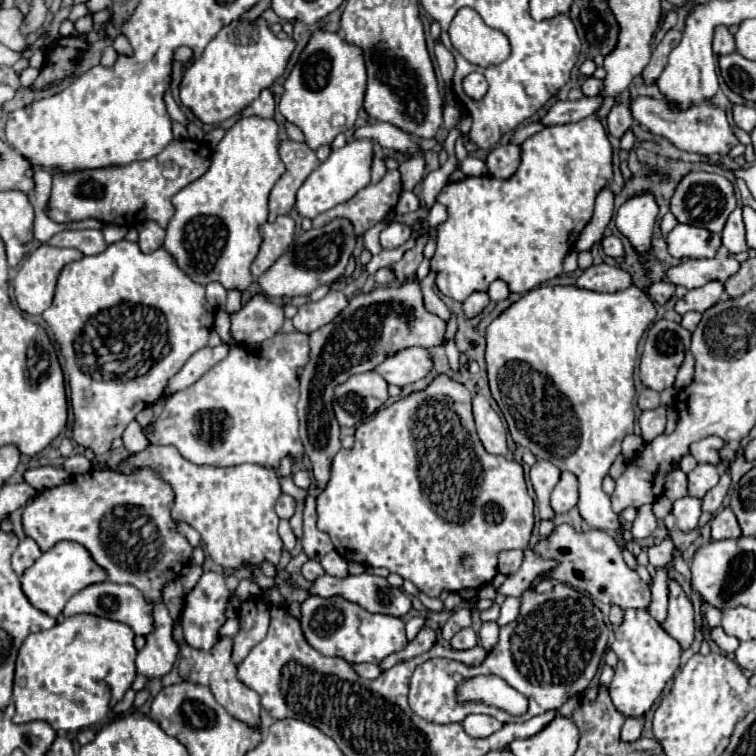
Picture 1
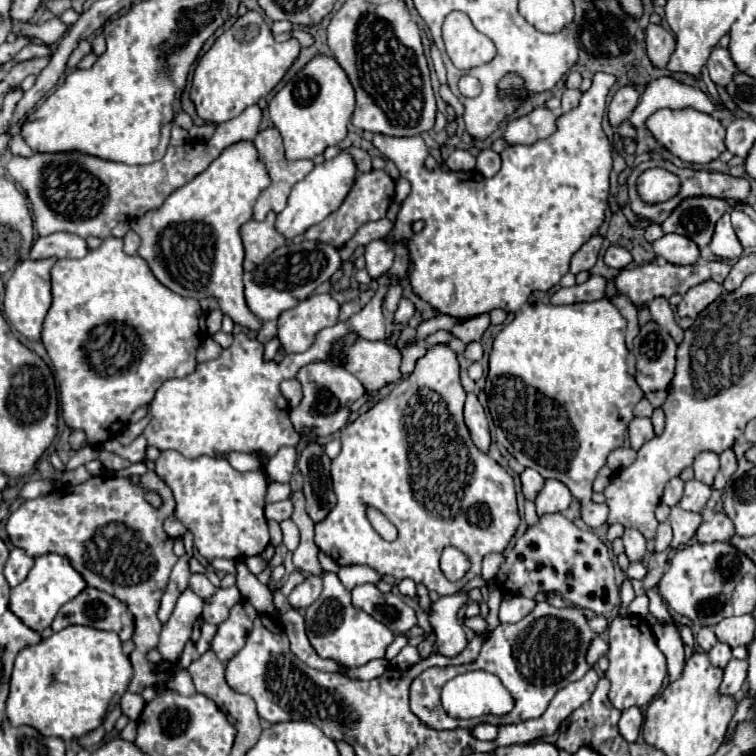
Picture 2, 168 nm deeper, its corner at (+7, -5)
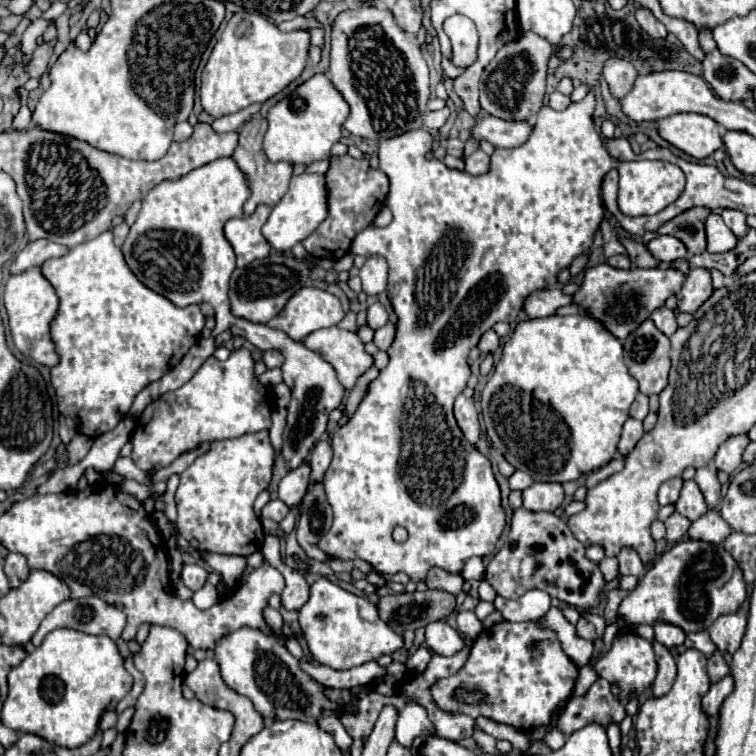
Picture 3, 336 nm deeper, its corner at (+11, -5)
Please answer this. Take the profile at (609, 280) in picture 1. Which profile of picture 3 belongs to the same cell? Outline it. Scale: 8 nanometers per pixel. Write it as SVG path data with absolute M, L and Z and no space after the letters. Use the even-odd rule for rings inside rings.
M548 288L528 294L522 308L528 314L528 318L546 318L554 314L556 308L572 304L572 296L566 296L560 288Z

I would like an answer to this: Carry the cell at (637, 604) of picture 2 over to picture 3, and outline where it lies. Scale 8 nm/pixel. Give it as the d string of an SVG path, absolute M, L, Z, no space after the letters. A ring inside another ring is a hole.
M684 540L664 552L650 570L638 580L636 588L620 602L618 618L624 622L622 630L632 630L638 624L666 622L688 632L708 630L708 626L722 614L736 612L746 600L746 584L742 580L736 560L724 546Z

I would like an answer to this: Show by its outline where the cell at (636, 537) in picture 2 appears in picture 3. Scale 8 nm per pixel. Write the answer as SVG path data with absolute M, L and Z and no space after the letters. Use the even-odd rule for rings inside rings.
M622 548L622 550L620 550L620 554L618 554L618 564L620 564L618 572L620 572L622 576L632 574L632 576L640 578L640 576L644 574L644 564L640 562L640 556L638 556L632 548Z

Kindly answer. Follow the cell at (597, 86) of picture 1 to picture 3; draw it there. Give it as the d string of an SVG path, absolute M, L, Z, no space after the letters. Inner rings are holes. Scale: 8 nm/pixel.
M552 92L550 98L548 98L548 106L554 108L554 110L564 110L564 108L570 106L570 98L560 94L560 92Z

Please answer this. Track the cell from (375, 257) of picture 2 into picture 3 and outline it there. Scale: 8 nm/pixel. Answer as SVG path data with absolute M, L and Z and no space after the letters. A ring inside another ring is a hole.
M370 256L366 264L360 268L360 280L362 280L362 290L368 296L378 296L380 292L386 290L386 280L388 280L388 262L382 256Z

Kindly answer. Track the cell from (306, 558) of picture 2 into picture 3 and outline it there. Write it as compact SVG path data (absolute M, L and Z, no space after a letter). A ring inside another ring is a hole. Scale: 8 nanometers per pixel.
M304 462L296 470L288 472L280 480L280 486L278 486L280 500L286 502L290 508L296 506L304 498L304 492L308 488L308 476L310 476L310 464L308 462Z

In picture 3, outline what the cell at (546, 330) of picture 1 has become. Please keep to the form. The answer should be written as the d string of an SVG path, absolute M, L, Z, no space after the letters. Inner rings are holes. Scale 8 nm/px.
M588 314L546 316L520 322L504 344L502 360L482 390L482 416L492 446L536 482L568 482L608 464L616 454L622 424L638 394L638 382L628 374L622 344Z

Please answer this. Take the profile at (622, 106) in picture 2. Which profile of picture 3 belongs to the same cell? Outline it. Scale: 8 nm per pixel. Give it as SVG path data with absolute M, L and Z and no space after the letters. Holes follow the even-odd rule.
M610 58L608 62L604 62L602 76L610 84L610 92L620 100L624 98L624 94L628 94L628 90L632 90L632 82L638 76L638 72L632 66L632 62L622 58Z

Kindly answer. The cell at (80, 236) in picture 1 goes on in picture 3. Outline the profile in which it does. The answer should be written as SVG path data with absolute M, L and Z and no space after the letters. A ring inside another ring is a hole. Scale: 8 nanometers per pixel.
M36 240L36 242L28 242L24 246L24 250L20 250L16 254L16 258L10 264L10 274L20 274L28 268L40 266L42 262L56 258L56 256L64 256L68 252L66 246L60 246L56 242L48 242L48 240Z

